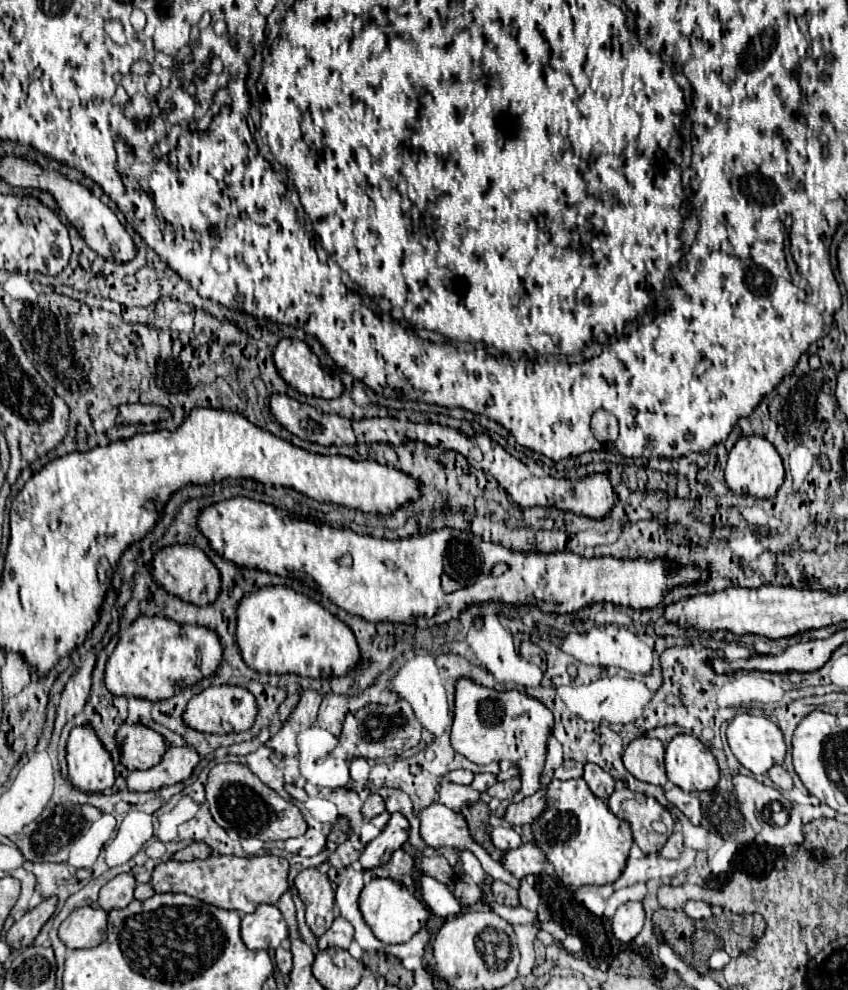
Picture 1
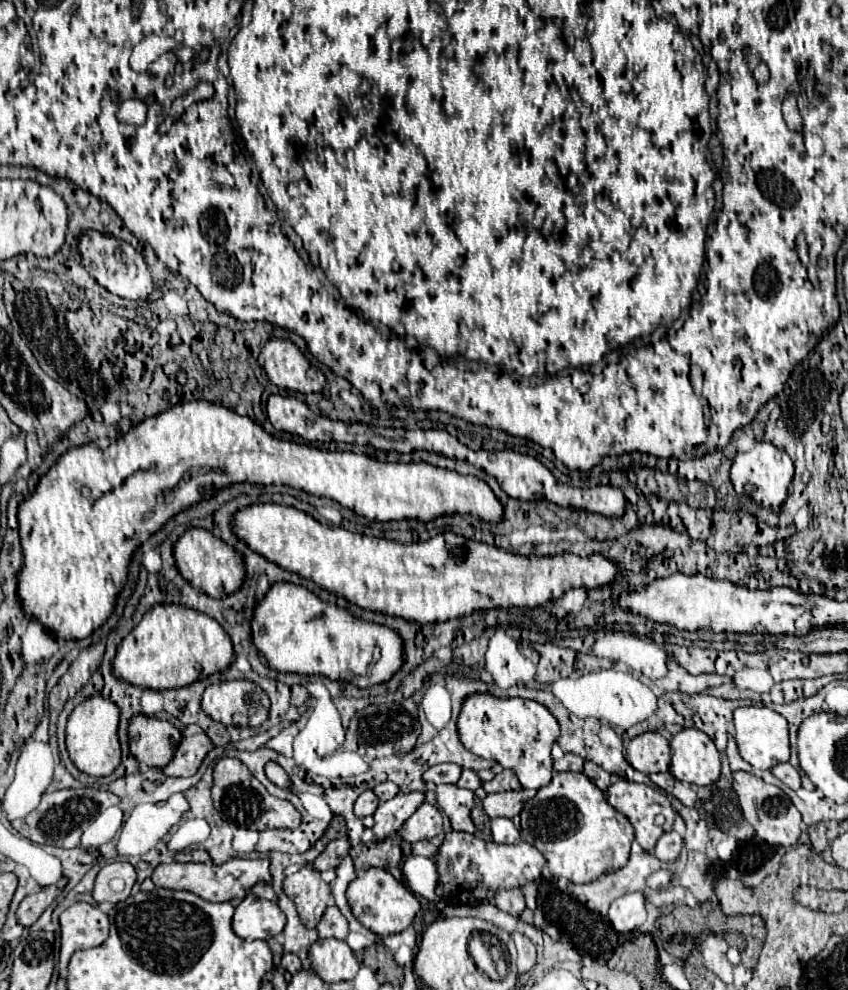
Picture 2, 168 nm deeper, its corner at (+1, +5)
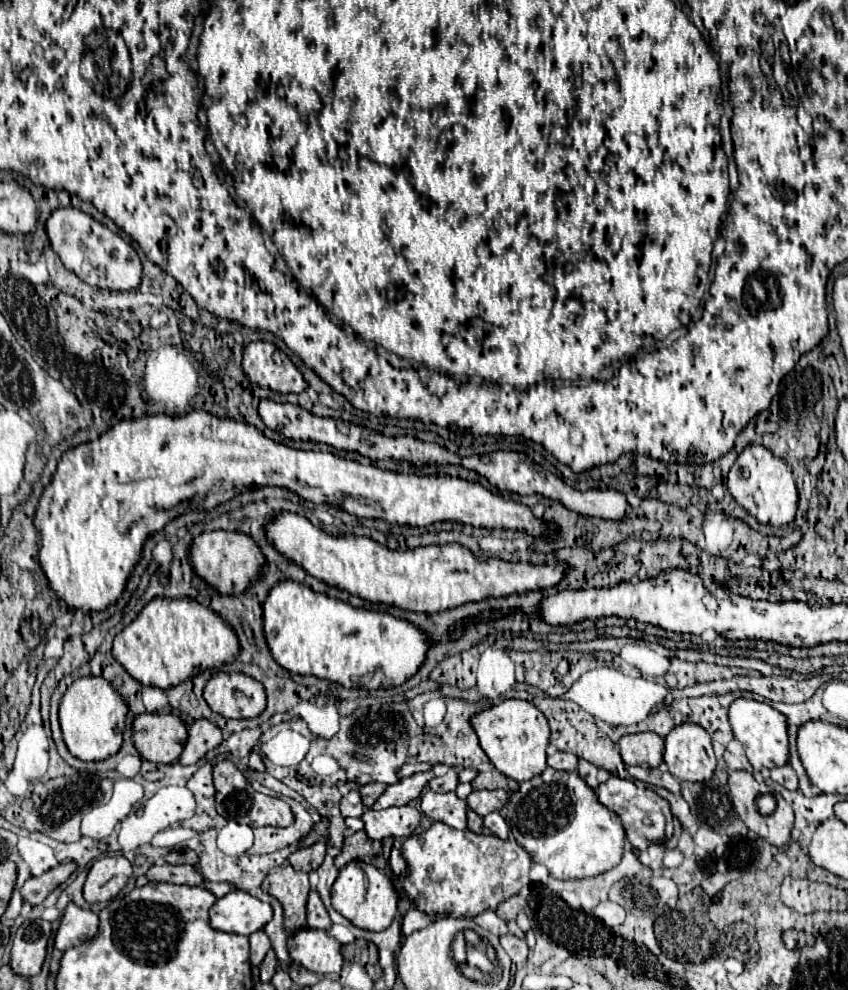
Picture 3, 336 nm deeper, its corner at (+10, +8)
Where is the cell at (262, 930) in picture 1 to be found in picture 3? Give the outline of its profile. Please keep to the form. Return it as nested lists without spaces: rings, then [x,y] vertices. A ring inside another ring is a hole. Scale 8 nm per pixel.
[[[232,890],[220,898],[210,912],[210,924],[216,930],[232,934],[254,934],[272,920],[270,904],[248,896],[244,890]]]

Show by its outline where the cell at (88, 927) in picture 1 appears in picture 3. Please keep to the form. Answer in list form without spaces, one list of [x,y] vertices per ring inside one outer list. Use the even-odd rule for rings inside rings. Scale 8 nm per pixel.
[[[68,902],[54,938],[54,946],[60,952],[64,952],[72,946],[92,940],[96,932],[98,932],[98,914],[92,910],[82,910],[74,902]]]

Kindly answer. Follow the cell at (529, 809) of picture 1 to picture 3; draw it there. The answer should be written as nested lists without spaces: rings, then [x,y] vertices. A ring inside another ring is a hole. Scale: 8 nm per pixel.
[[[472,790],[472,794],[466,798],[468,806],[478,816],[486,816],[490,812],[500,810],[508,800],[510,800],[508,790]]]

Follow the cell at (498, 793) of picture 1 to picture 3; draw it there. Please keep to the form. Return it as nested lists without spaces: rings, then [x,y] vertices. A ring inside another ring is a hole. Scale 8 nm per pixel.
[[[488,770],[488,772],[480,772],[474,780],[472,780],[472,786],[474,788],[488,788],[488,790],[498,790],[498,788],[504,788],[504,790],[510,790],[510,792],[516,792],[518,790],[518,782],[514,782],[512,778],[504,776],[502,772],[498,770]]]

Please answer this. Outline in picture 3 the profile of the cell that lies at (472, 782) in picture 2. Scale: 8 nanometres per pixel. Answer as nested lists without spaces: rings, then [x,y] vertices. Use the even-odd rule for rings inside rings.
[[[450,768],[444,776],[440,778],[432,778],[428,784],[432,790],[436,792],[452,792],[458,786],[458,772],[454,768]]]

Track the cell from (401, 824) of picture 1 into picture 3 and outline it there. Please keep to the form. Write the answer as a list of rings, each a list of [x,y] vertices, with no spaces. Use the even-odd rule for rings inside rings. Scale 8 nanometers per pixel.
[[[420,772],[416,776],[402,778],[398,784],[386,786],[386,792],[374,802],[372,810],[384,810],[390,806],[406,806],[408,802],[416,800],[422,794],[426,782],[434,778],[434,772]]]

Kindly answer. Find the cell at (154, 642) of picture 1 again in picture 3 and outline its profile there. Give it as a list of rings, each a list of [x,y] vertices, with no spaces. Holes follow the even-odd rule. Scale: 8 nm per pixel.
[[[154,598],[148,602],[138,618],[116,634],[112,656],[124,670],[144,686],[172,688],[208,668],[220,668],[236,660],[240,644],[236,634],[210,608],[196,604],[196,600],[168,600]]]

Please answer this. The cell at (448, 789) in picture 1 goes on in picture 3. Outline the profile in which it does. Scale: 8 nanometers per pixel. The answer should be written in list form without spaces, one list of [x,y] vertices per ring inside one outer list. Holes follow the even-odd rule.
[[[426,790],[422,794],[422,812],[452,828],[466,828],[466,800],[458,798],[456,792]]]

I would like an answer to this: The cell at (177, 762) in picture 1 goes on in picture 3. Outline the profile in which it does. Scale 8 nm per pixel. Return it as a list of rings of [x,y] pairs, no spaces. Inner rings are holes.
[[[206,718],[196,720],[188,728],[188,740],[180,754],[180,764],[182,766],[196,764],[206,752],[216,748],[220,742],[222,742],[222,730],[216,724],[208,722]]]

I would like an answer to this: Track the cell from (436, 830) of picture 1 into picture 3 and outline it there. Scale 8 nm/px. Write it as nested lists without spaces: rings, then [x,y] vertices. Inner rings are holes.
[[[392,806],[386,810],[366,810],[364,816],[364,830],[372,840],[384,840],[388,836],[408,838],[422,820],[422,812],[414,806]]]

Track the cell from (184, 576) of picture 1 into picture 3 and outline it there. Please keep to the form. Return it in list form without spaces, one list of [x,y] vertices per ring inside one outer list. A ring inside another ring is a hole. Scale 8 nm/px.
[[[214,530],[214,532],[202,532],[192,540],[188,548],[188,562],[192,572],[204,582],[208,582],[220,594],[240,594],[260,574],[264,556],[260,554],[260,548],[252,542],[252,538],[240,532]]]

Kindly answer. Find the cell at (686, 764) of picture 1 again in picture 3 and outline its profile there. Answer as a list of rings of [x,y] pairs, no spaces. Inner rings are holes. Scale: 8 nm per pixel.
[[[680,724],[664,738],[664,762],[678,780],[706,782],[712,778],[716,760],[710,752],[710,736],[698,724]]]

